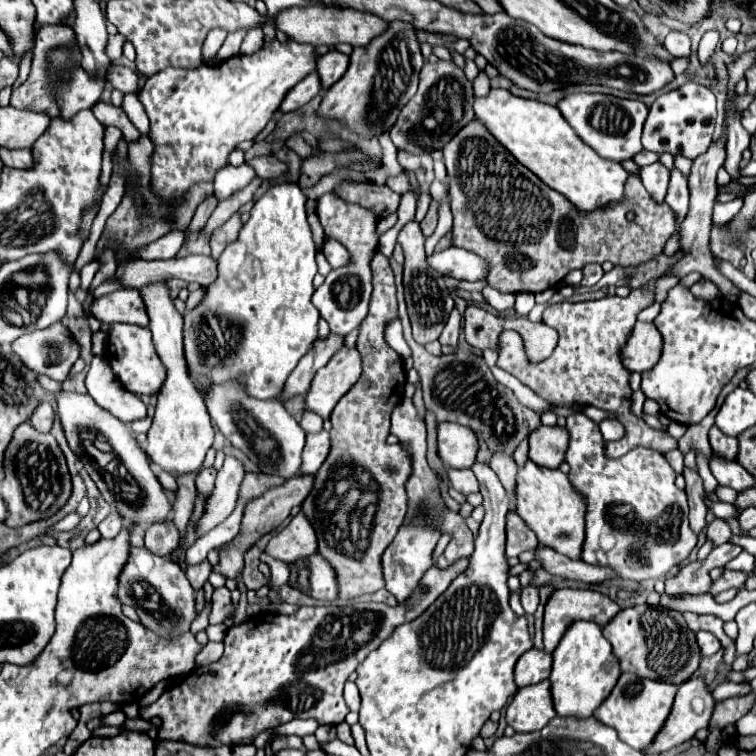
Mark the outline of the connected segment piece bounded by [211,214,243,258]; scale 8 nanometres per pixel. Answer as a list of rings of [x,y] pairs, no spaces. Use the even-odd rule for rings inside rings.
[[[233,214],[219,230],[213,232],[213,236],[211,236],[211,256],[213,256],[213,258],[221,256],[223,248],[235,240],[235,234],[239,234],[241,226],[243,226],[243,224],[241,224],[241,220],[239,220],[239,214]]]

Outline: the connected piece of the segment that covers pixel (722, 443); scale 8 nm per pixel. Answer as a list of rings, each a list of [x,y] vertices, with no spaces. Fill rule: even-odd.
[[[711,426],[711,430],[709,430],[709,442],[711,442],[713,452],[719,452],[725,458],[735,460],[735,456],[737,456],[737,438],[731,438],[731,436],[723,434],[717,426]]]

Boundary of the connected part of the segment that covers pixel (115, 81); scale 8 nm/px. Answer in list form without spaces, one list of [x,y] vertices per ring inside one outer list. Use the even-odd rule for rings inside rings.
[[[109,66],[109,76],[105,76],[107,82],[113,84],[113,88],[121,90],[123,94],[127,92],[135,92],[137,94],[137,74],[131,68],[125,66]]]

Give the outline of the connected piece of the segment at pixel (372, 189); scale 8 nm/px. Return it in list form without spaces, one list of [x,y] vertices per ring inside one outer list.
[[[341,184],[335,190],[341,198],[371,208],[379,218],[385,218],[391,212],[395,212],[401,198],[389,186],[377,186],[377,184]]]

